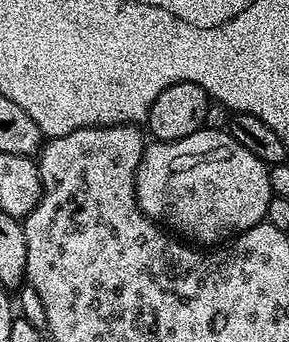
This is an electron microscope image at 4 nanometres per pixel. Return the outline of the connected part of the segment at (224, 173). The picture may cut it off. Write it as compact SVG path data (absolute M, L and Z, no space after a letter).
M205 128L197 129L179 141L154 141L147 144L136 171L134 186L138 206L146 217L171 230L179 229L174 231L202 247L221 246L254 225L263 224L272 196L269 168L260 159L256 159L252 151L240 147L240 143L236 143L229 132Z

